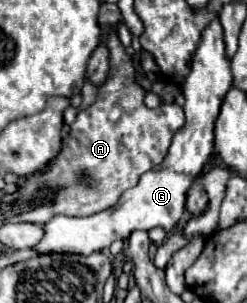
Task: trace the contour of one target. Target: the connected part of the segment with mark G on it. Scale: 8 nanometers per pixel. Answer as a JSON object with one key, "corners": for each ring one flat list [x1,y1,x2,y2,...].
{"corners":[[211,21,201,35,201,43,193,55,191,73,183,83,185,95,185,125,173,135,171,147,165,159,141,175,139,183,127,189,119,203,111,209,87,215,87,217,67,217,59,215,47,223,45,237,33,247,37,255,47,253,75,253,75,255,91,255,93,251,107,249,117,239,127,239,133,231,149,231,153,227,163,227,165,231,173,231,177,221,185,211,185,193,191,187,193,179,201,173,203,165,213,153,213,127,221,109,221,101,231,89,231,69,225,57,223,45,223,27,219,21]]}

